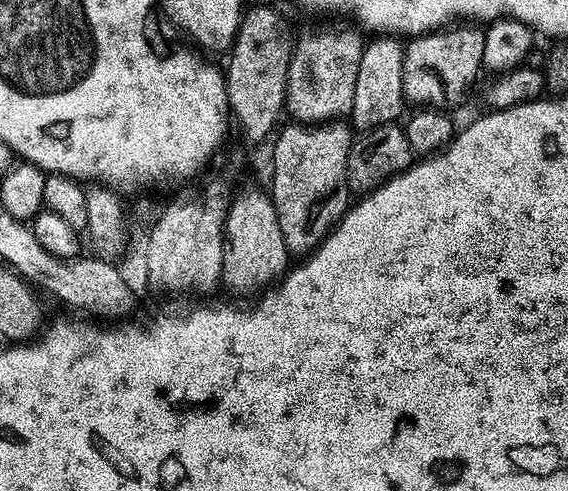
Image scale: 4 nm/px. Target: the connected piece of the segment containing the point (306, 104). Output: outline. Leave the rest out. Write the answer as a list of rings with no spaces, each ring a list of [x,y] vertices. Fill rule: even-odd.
[[[320,26],[317,30],[304,30],[295,35],[292,63],[288,69],[287,113],[293,114],[300,124],[319,124],[331,120],[340,120],[351,115],[354,104],[354,83],[358,80],[358,64],[362,64],[362,52],[366,45],[356,30],[348,26]]]

